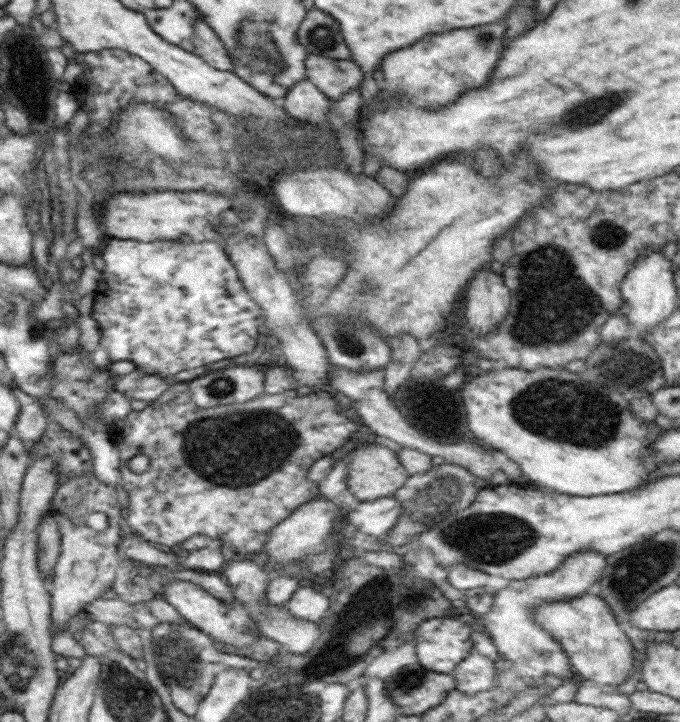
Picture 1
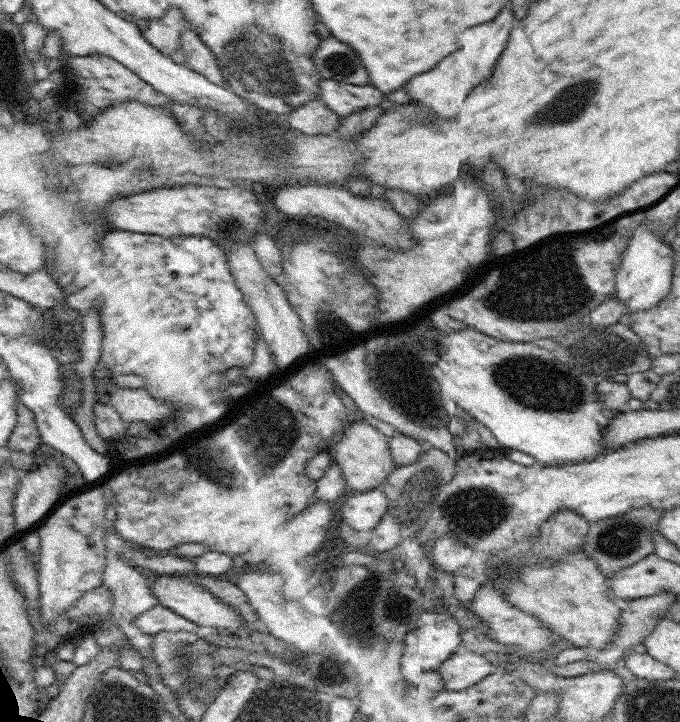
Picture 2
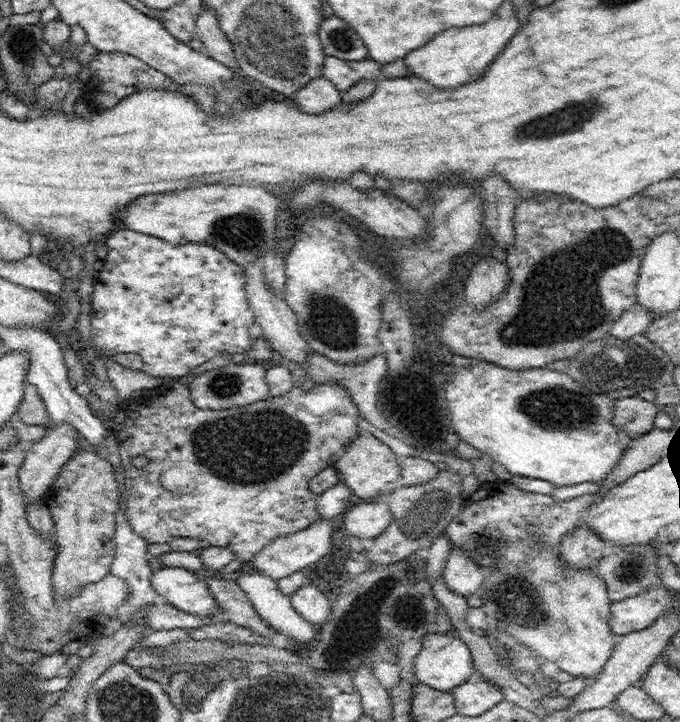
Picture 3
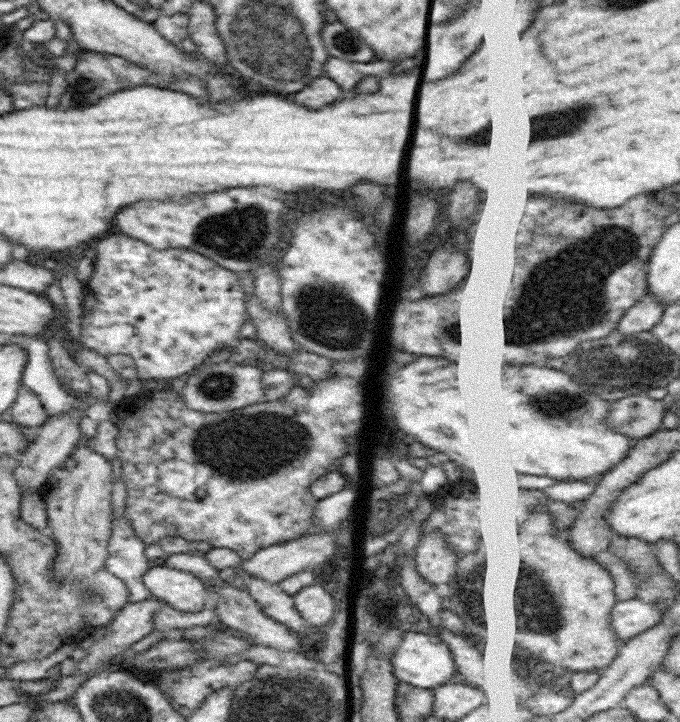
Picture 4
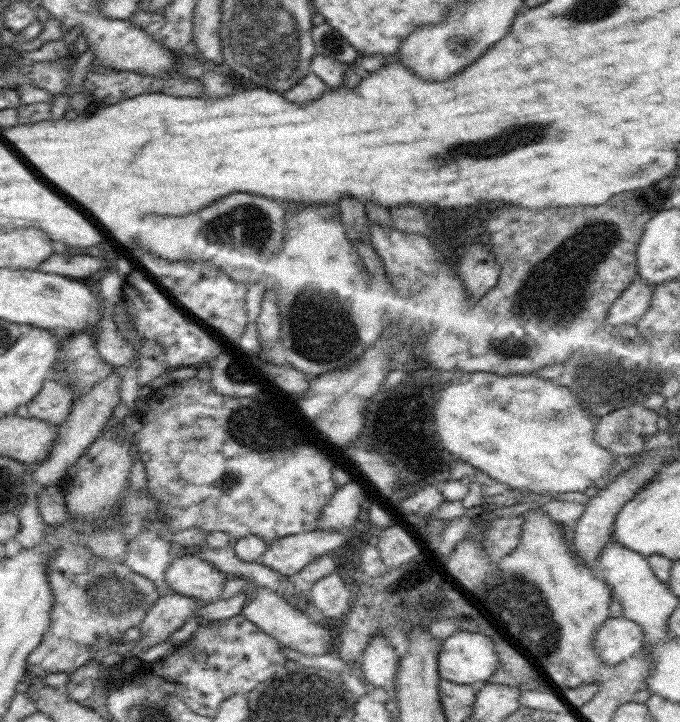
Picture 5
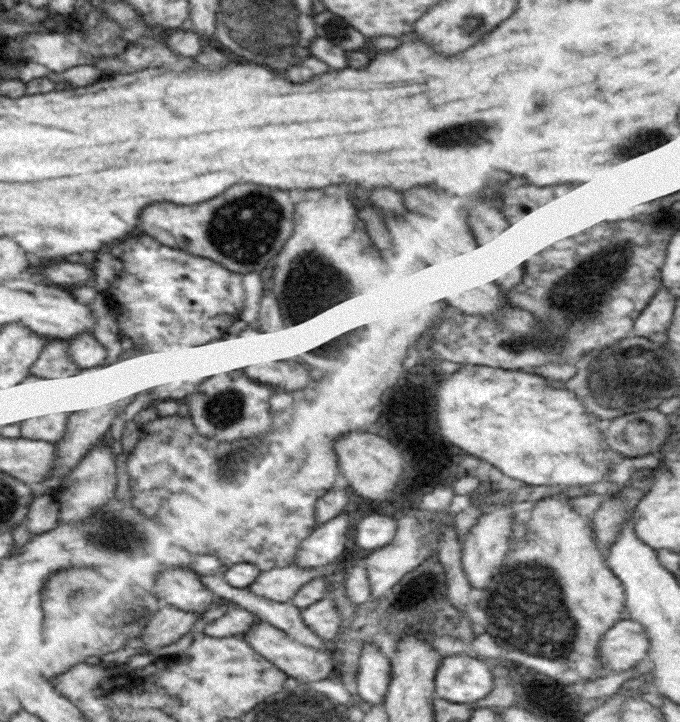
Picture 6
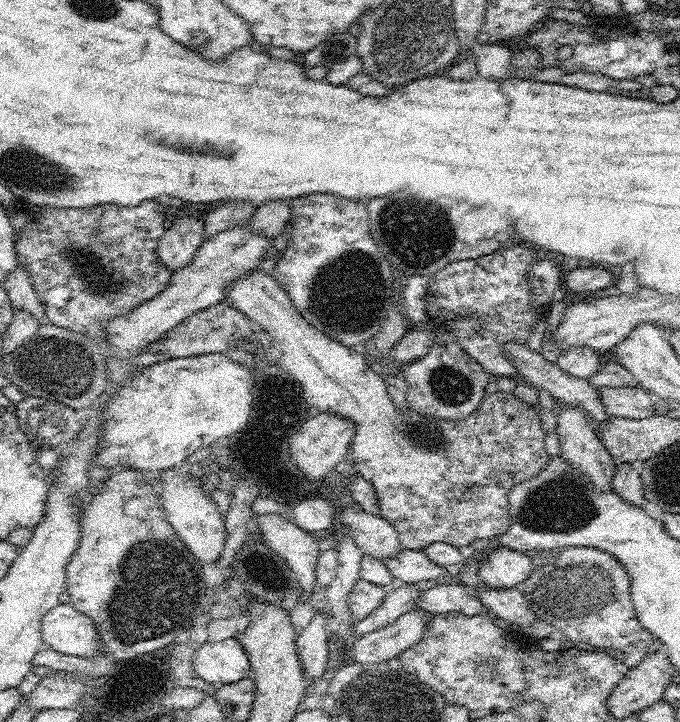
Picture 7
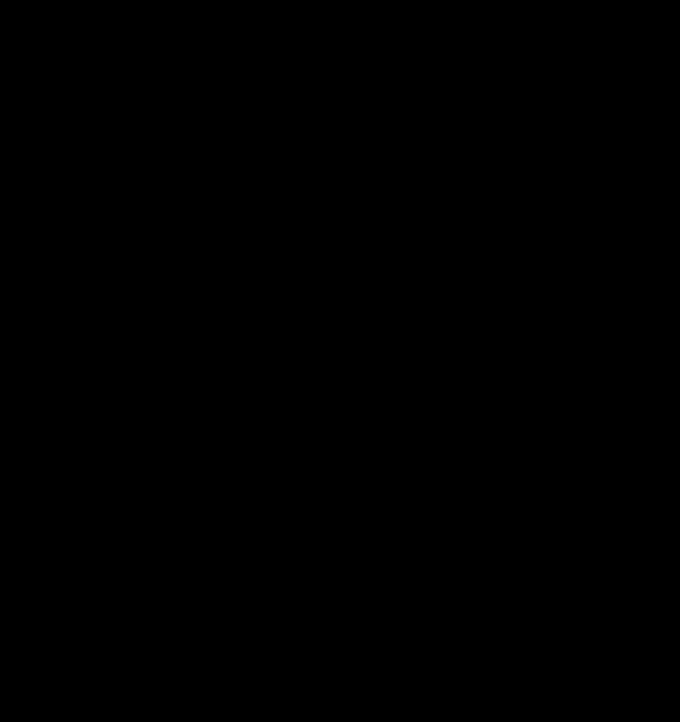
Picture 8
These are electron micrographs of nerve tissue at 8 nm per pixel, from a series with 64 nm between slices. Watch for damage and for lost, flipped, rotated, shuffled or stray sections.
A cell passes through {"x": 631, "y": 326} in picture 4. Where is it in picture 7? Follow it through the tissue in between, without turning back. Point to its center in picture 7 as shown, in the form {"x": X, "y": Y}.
{"x": 19, "y": 291}

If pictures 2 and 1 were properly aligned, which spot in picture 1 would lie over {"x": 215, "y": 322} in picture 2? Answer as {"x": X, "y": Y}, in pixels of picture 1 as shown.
{"x": 222, "y": 324}

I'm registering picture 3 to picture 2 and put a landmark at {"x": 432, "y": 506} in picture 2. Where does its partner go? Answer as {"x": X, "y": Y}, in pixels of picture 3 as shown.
{"x": 441, "y": 519}

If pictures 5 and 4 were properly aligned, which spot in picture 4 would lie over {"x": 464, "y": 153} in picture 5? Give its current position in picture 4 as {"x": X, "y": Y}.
{"x": 452, "y": 144}

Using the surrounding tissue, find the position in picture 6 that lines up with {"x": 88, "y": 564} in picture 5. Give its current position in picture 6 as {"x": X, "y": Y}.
{"x": 75, "y": 580}

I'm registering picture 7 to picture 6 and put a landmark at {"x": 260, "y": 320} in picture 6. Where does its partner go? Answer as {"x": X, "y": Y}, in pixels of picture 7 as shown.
{"x": 405, "y": 323}

